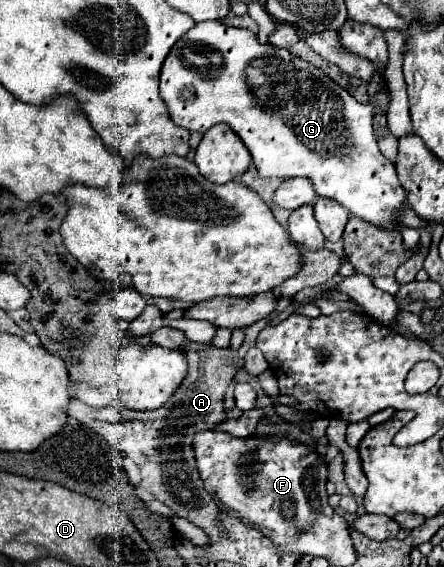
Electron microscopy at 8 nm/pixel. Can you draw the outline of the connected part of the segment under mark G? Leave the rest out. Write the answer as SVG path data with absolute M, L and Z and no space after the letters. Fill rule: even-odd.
M204 21L204 23L196 23L186 35L182 35L176 45L172 47L172 51L168 53L164 65L162 65L162 73L160 73L160 95L162 99L166 101L168 105L168 111L170 111L170 117L172 121L178 125L178 127L184 127L188 131L208 131L212 125L218 125L218 123L226 123L230 125L238 135L240 139L244 141L244 145L248 147L252 159L254 159L254 165L258 169L258 173L262 177L306 177L310 179L316 195L320 197L330 197L330 199L336 199L340 205L344 205L352 215L356 217L362 217L364 221L372 223L372 225L378 225L382 229L388 229L388 231L400 231L396 227L396 217L398 217L398 211L400 207L404 205L406 201L406 191L404 187L400 185L398 181L398 175L396 175L396 167L394 163L390 163L378 149L378 143L374 139L374 133L372 133L372 105L362 105L358 103L346 89L342 89L338 83L334 83L330 77L324 75L322 69L314 67L312 63L300 59L300 57L294 57L288 49L276 49L272 47L270 43L264 43L260 45L258 37L250 31L250 29L240 29L240 27L230 27L230 25L224 25L222 21Z

